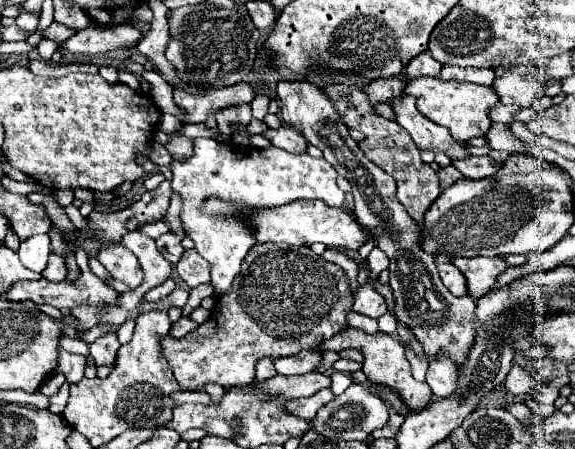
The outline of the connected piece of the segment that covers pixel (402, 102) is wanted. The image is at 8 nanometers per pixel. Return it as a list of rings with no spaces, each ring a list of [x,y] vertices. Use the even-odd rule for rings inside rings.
[[[398,96],[388,102],[396,112],[396,122],[408,130],[412,140],[420,150],[442,150],[448,154],[448,158],[466,158],[468,152],[462,144],[454,142],[450,132],[442,128],[440,124],[434,124],[426,116],[422,116],[416,108],[414,96]]]

